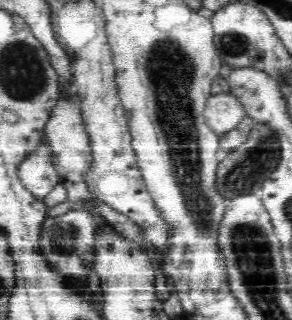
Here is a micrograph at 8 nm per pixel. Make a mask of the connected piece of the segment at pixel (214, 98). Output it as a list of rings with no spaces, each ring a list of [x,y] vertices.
[[[231,93],[212,94],[206,101],[203,115],[204,122],[219,137],[236,129],[247,117],[244,107]]]

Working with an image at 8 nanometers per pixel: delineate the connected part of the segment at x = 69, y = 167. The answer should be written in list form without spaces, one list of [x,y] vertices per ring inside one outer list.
[[[61,98],[57,108],[53,110],[53,116],[46,123],[44,135],[45,138],[49,138],[49,142],[52,142],[53,152],[57,154],[57,171],[60,182],[67,186],[69,200],[74,202],[82,198],[83,200],[91,198],[90,191],[83,184],[84,174],[90,168],[92,153],[88,133],[81,117],[81,108]]]

